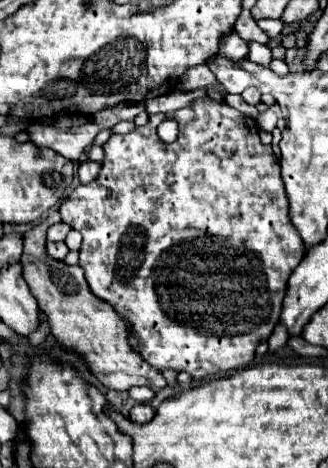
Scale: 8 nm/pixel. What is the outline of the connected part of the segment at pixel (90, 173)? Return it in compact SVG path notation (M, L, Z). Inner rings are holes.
M91 159L83 161L83 163L79 165L79 171L77 171L79 181L81 181L81 183L89 183L89 181L93 181L93 179L97 177L99 169L101 169L101 165L95 163L95 161L91 161Z

